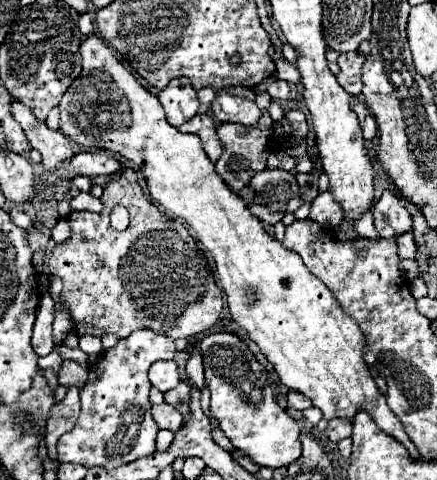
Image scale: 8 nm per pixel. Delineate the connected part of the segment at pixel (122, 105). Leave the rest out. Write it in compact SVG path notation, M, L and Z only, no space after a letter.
M89 34L81 40L79 52L83 58L83 70L59 102L61 132L65 136L71 136L83 148L105 148L115 154L123 154L127 160L135 162L135 166L139 166L139 170L145 174L151 198L159 202L167 214L183 218L187 224L193 226L197 238L211 252L217 264L217 272L223 284L221 288L227 294L231 318L247 330L251 340L267 356L267 360L279 374L279 380L287 388L309 396L313 400L313 406L323 412L325 420L337 416L353 418L359 408L369 412L383 432L397 438L409 450L411 458L419 458L415 444L403 430L399 418L387 406L387 398L379 392L373 376L369 382L369 366L363 362L363 332L353 322L353 318L341 310L327 286L323 286L323 282L319 282L303 266L299 254L285 250L279 240L265 232L263 224L255 216L251 216L241 196L235 194L219 174L215 174L215 166L207 158L199 138L195 134L181 134L165 120L165 112L157 96L145 86L141 86L141 82L125 68L125 64L115 56L115 50L103 38Z

